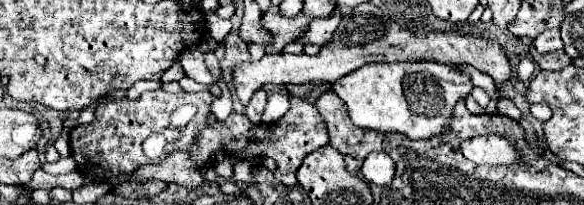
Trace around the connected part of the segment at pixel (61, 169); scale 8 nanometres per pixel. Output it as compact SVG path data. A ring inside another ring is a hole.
M60 157L56 163L44 163L42 169L44 169L46 173L54 173L54 175L70 173L70 171L72 171L72 159L70 159L70 157Z

